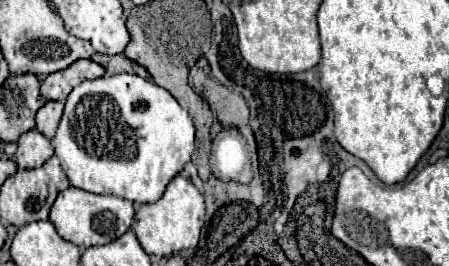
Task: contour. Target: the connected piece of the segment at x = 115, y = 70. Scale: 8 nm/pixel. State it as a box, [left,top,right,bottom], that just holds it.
[92,53,150,79]

